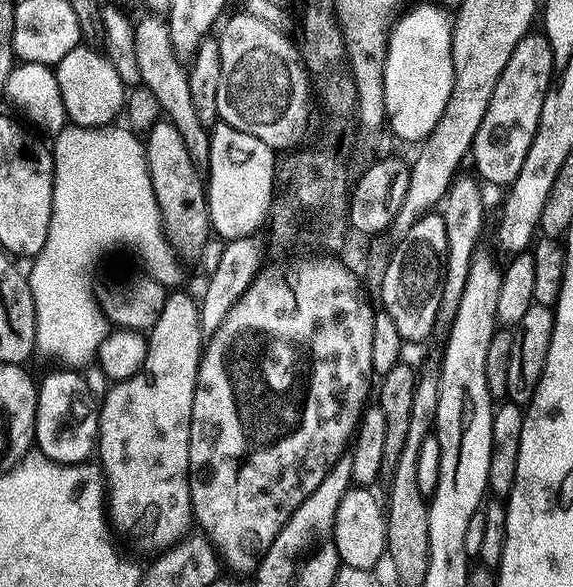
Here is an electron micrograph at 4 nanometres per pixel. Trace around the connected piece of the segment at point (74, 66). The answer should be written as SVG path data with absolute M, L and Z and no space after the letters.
M79 43L60 63L53 66L56 83L60 83L60 99L64 99L64 111L69 124L83 125L86 129L100 129L119 120L126 107L127 85L121 81L116 67L106 54L89 49L86 43Z

